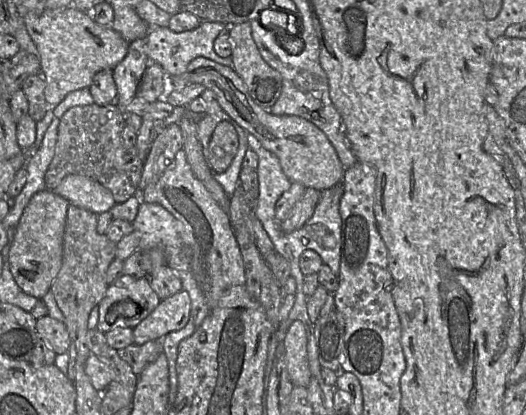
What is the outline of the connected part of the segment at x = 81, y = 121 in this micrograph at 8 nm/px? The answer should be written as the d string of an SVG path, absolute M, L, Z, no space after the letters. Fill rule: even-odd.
M93 103L72 107L59 121L54 157L45 174L46 189L54 190L67 175L77 174L106 187L116 203L124 203L132 197L138 190L145 159L139 157L135 146L123 146L121 133L125 117L118 106Z

